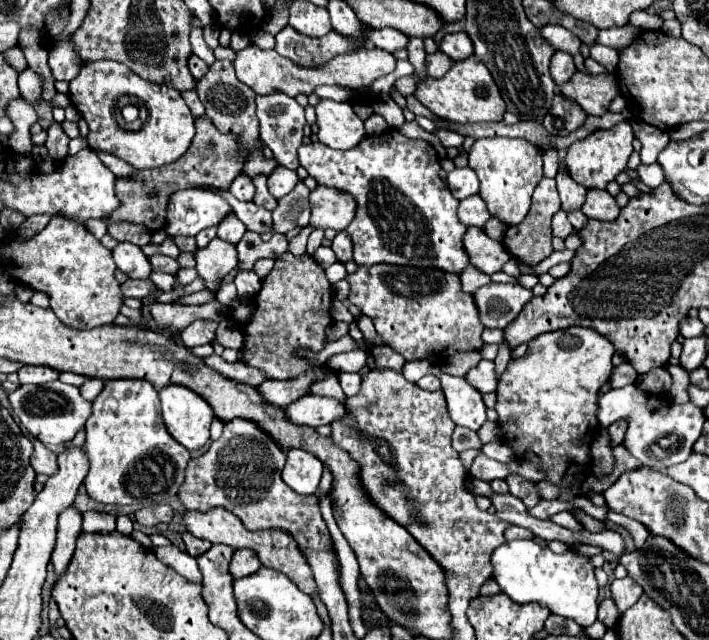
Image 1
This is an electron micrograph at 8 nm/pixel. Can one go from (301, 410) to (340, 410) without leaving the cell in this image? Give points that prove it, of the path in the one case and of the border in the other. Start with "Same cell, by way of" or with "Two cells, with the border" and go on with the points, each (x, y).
Same cell, by way of (320, 404)

